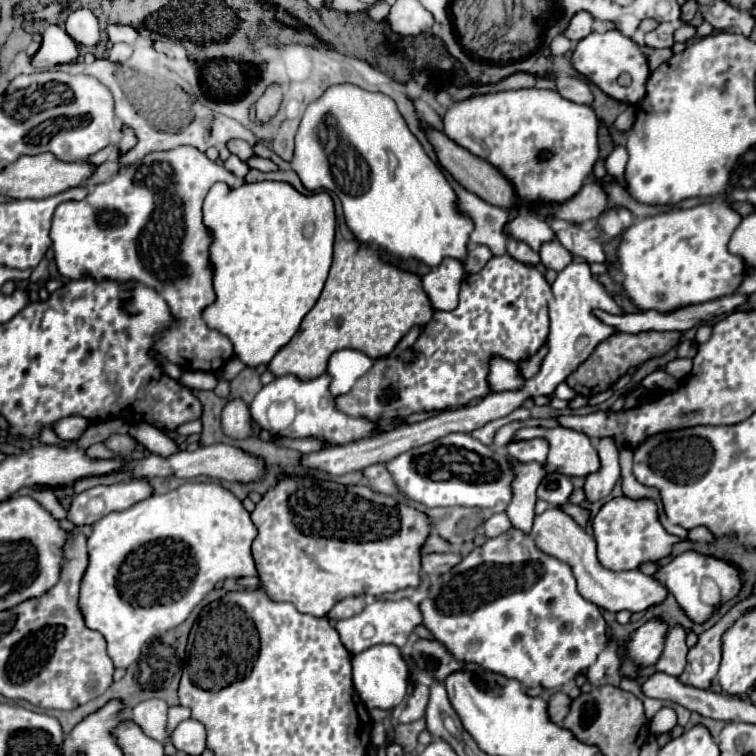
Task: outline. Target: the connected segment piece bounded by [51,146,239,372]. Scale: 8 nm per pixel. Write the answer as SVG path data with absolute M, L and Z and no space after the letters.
M179 146L167 152L151 152L143 160L159 160L161 164L127 166L109 182L97 184L83 200L67 200L57 206L51 226L57 268L69 280L93 278L99 282L111 280L121 284L139 282L143 286L155 288L169 304L171 316L175 320L173 326L163 334L163 340L153 342L155 352L183 368L217 372L233 358L235 352L233 344L221 332L211 330L201 316L205 306L215 302L213 268L209 262L211 234L203 224L201 206L209 188L215 182L225 182L229 188L237 188L239 182L231 172L227 172L227 168L209 160L195 146Z

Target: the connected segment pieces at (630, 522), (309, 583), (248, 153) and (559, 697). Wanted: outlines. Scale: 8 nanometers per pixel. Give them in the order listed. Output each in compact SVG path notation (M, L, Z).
M627 496L613 498L599 510L591 524L597 540L599 560L605 568L611 570L631 570L641 562L657 562L659 558L669 556L673 545L681 541L663 530L659 524L657 506L651 500L631 500Z
M281 476L277 478L277 484L267 490L263 494L263 498L255 504L253 512L251 512L251 520L257 528L257 536L251 544L251 554L253 554L253 562L257 568L257 576L261 580L261 590L269 596L269 600L273 602L291 602L301 614L309 614L315 618L327 618L329 610L341 602L343 598L349 596L363 596L363 594L373 594L373 596L381 596L385 592L397 592L403 588L415 588L421 582L421 552L419 552L419 544L423 544L423 540L429 536L431 532L431 522L427 520L427 516L411 506L403 506L403 504L395 504L393 498L383 496L383 494L375 494L371 488L367 486L345 486L345 484L337 484L331 480L317 480L313 476Z
M231 140L231 142L227 144L227 148L229 148L229 152L231 152L231 154L239 156L243 162L247 162L249 158L253 158L253 156L255 156L253 148L251 148L247 142L243 142L243 140Z
M555 692L549 702L547 702L547 712L549 712L549 720L553 724L561 724L563 716L567 716L567 708L569 708L569 696L563 692Z

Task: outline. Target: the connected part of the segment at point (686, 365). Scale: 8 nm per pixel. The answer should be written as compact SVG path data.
M675 358L675 360L671 360L671 362L665 366L665 372L671 374L673 378L683 380L683 378L687 378L689 372L691 372L691 360L689 360L689 358Z

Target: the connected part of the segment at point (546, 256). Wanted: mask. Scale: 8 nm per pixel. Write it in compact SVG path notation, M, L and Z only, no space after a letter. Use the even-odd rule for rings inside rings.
M557 240L545 242L541 246L541 250L539 250L539 256L541 256L543 266L545 268L551 268L555 272L561 272L571 262L571 254Z

